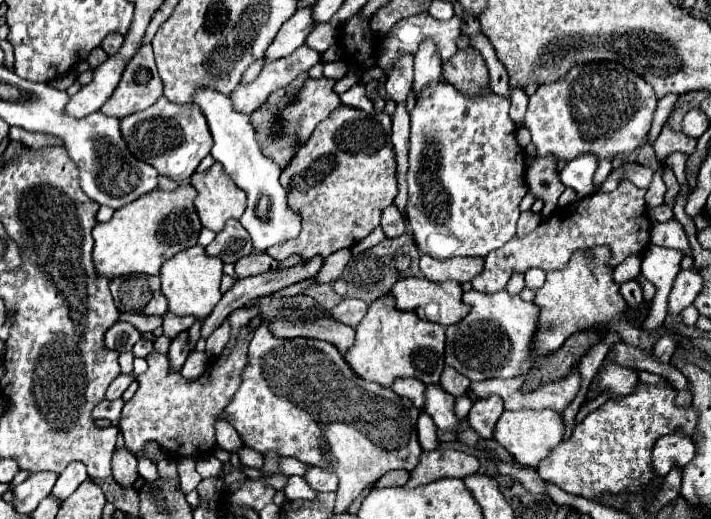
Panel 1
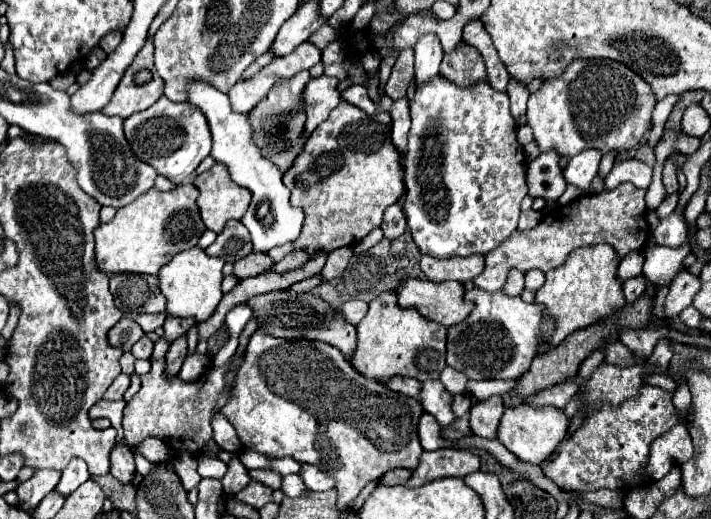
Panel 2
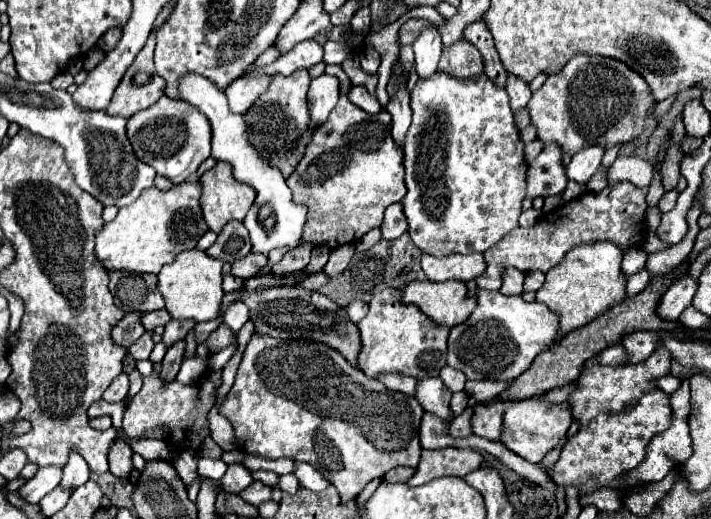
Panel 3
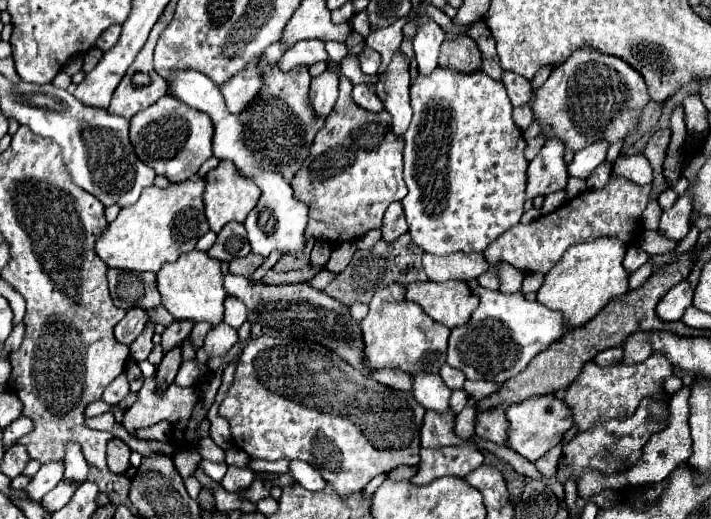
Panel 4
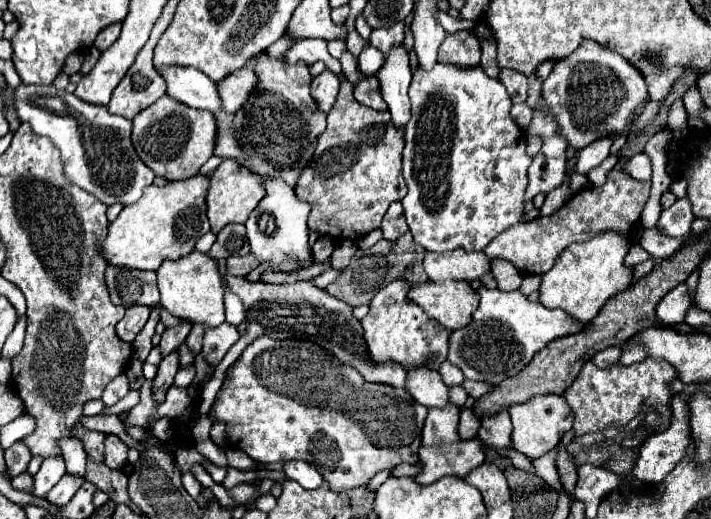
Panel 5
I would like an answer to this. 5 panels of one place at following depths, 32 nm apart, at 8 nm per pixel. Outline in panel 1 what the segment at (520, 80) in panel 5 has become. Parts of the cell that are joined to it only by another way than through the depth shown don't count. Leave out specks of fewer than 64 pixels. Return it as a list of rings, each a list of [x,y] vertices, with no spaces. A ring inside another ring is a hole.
[[[510,88],[510,114],[512,114],[512,120],[516,122],[516,126],[522,124],[524,120],[524,112],[526,112],[526,106],[528,106],[528,94],[524,88]]]

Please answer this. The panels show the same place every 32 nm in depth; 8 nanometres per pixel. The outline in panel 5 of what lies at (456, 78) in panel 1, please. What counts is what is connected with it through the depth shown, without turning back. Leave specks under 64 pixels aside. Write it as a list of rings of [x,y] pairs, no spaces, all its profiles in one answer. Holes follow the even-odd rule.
[[[460,30],[454,34],[446,34],[438,50],[438,62],[448,62],[456,66],[478,66],[480,54],[480,40],[470,30]]]

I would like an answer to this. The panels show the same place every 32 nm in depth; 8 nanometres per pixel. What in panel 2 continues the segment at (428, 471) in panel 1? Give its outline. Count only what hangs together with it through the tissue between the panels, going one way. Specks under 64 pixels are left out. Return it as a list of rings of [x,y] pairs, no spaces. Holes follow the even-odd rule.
[[[442,448],[434,452],[424,450],[418,468],[414,470],[412,478],[406,484],[414,488],[444,476],[464,478],[466,474],[476,472],[478,468],[480,468],[480,456],[470,450],[460,450],[460,448]]]

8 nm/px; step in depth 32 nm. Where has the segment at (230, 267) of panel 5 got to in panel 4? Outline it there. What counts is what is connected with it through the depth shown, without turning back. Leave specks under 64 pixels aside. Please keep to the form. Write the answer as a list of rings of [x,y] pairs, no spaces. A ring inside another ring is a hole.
[[[248,254],[248,256],[244,256],[244,258],[234,258],[234,260],[230,260],[230,272],[232,274],[236,274],[236,276],[250,276],[260,264],[262,264],[264,260],[260,260],[260,256],[256,256],[256,254]]]

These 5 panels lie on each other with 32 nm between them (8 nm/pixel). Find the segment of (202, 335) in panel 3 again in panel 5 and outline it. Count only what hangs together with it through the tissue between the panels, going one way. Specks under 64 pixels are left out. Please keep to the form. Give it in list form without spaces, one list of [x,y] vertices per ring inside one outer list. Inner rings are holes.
[[[194,324],[192,326],[192,330],[190,330],[190,334],[188,334],[188,338],[186,338],[186,346],[190,348],[190,352],[196,356],[196,354],[200,354],[200,350],[202,350],[202,334],[204,334],[204,326],[202,324]]]

